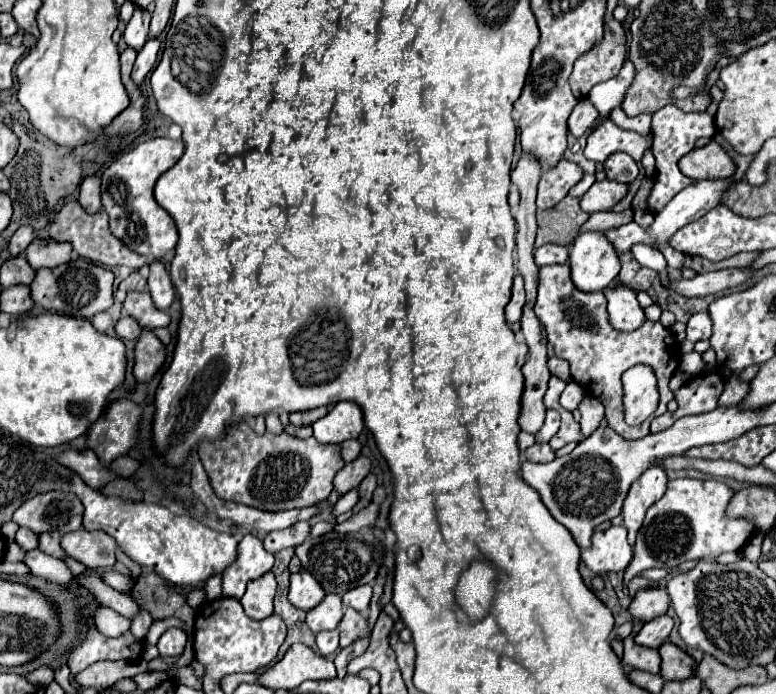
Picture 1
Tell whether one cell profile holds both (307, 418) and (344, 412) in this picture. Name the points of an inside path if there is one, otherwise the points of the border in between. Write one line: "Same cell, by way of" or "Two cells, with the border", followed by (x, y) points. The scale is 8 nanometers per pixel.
Two cells, with the border (312, 426), (316, 421), (318, 421), (318, 419), (325, 417), (329, 413), (329, 407)

